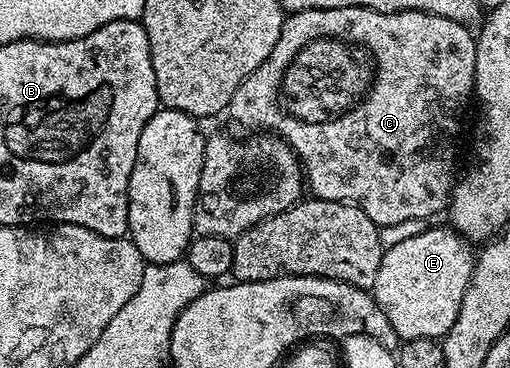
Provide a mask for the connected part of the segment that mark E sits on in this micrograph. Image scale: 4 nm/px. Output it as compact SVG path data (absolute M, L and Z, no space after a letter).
M428 227L413 239L404 239L397 247L383 250L381 267L373 286L375 302L385 311L389 323L403 341L422 337L442 339L453 327L461 311L465 291L475 272L476 254L472 246L450 228Z

